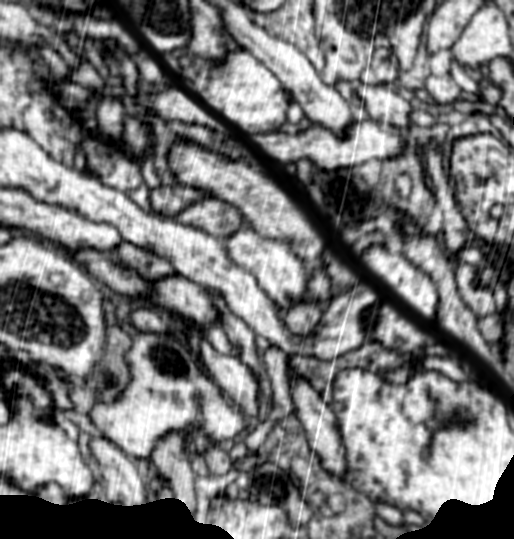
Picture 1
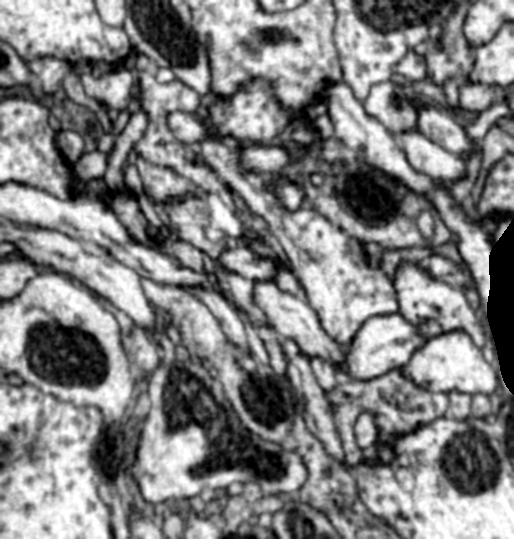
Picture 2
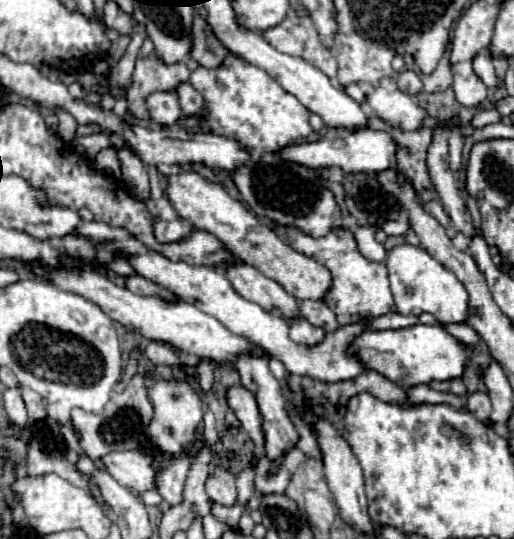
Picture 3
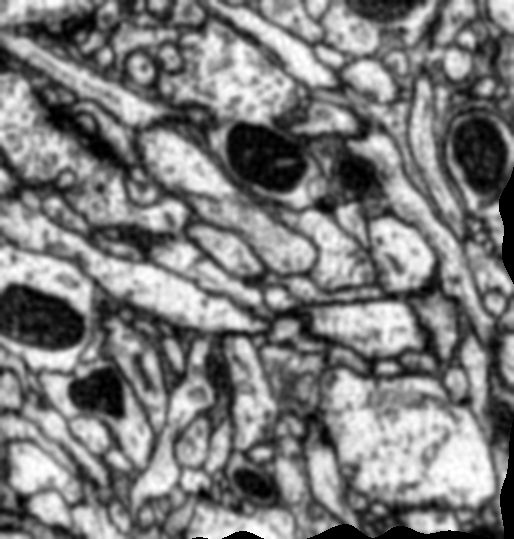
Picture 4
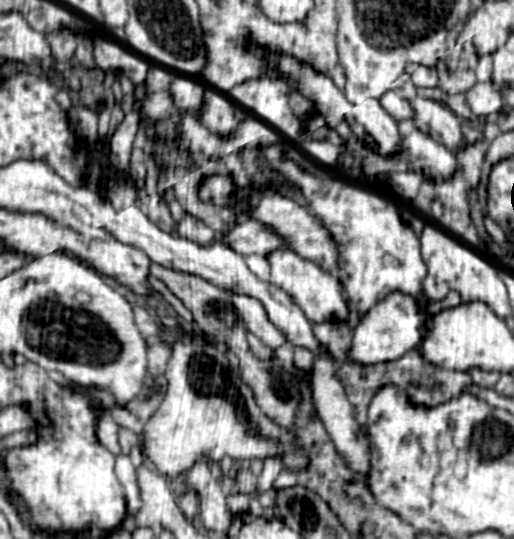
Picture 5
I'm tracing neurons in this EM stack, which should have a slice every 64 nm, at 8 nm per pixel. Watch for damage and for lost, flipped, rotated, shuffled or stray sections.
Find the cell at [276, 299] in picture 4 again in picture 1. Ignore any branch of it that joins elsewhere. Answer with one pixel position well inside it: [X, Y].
[303, 318]

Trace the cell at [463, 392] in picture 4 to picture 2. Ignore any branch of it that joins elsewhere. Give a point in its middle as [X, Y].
[481, 408]

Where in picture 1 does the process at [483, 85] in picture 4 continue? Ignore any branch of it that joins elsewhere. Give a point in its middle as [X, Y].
[491, 95]

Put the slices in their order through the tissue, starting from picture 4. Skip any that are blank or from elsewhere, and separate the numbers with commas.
4, 3, 1, 5, 2

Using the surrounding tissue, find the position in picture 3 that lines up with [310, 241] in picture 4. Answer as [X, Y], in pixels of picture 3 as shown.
[329, 269]

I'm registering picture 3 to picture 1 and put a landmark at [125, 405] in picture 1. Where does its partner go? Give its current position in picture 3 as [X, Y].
[142, 444]

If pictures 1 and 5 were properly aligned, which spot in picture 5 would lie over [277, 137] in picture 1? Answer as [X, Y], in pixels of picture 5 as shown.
[316, 142]

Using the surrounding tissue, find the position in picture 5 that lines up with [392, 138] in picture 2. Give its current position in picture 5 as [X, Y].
[408, 143]

